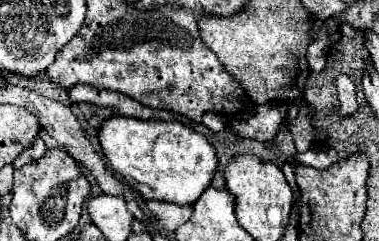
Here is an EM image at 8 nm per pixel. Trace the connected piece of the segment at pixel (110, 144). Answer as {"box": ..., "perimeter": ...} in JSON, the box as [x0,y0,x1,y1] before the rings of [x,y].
{"box":[98,115,218,205],"perimeter":[[[112,115],[100,123],[98,141],[112,171],[122,175],[144,199],[192,205],[210,185],[218,167],[216,151],[208,139],[176,121]]]}

